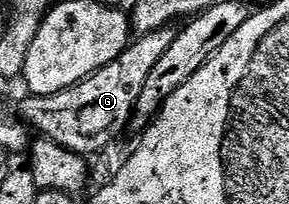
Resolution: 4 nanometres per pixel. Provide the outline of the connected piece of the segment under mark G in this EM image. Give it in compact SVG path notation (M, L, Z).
M167 26L143 33L108 66L102 67L88 79L54 95L30 96L17 105L17 115L27 127L37 130L45 139L54 140L85 156L104 149L133 119L136 102L153 67L175 41L176 30Z

